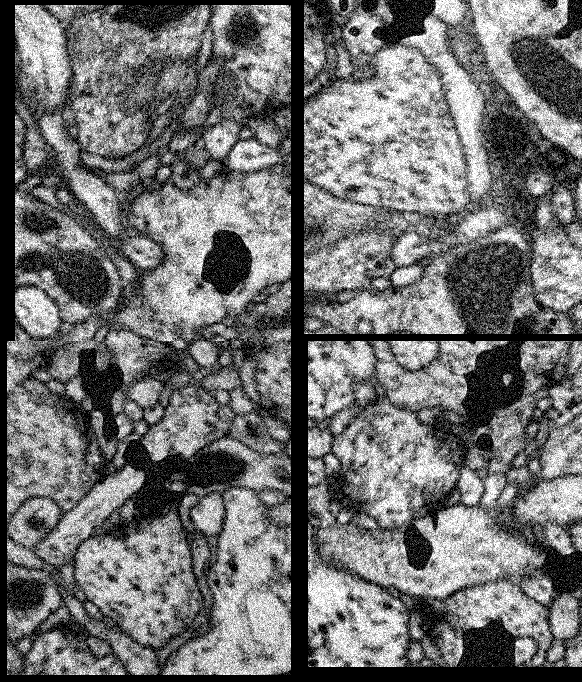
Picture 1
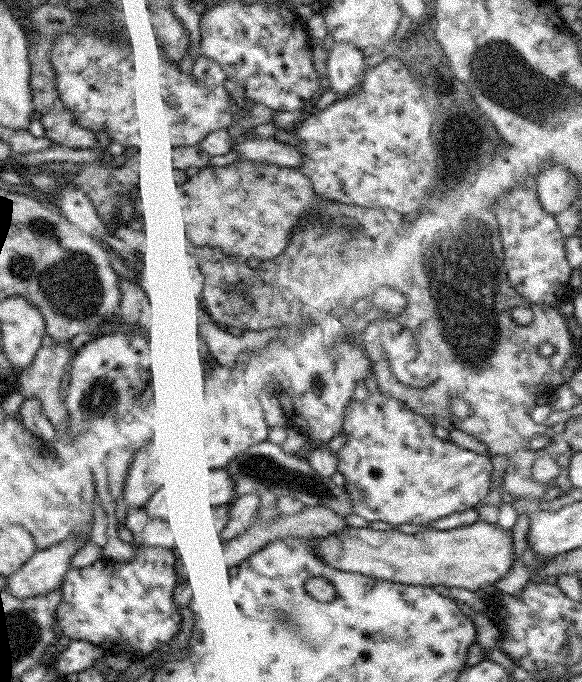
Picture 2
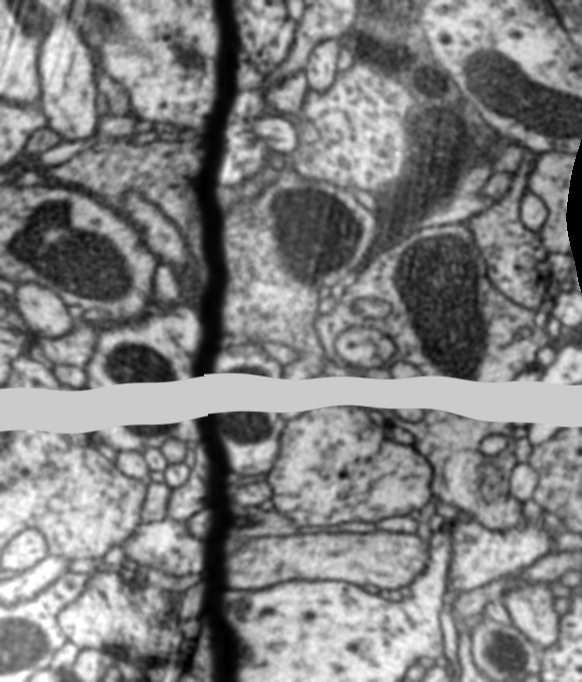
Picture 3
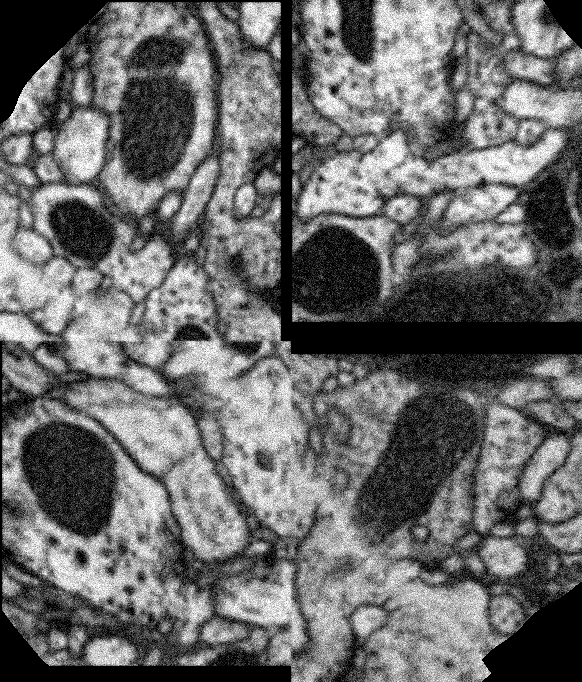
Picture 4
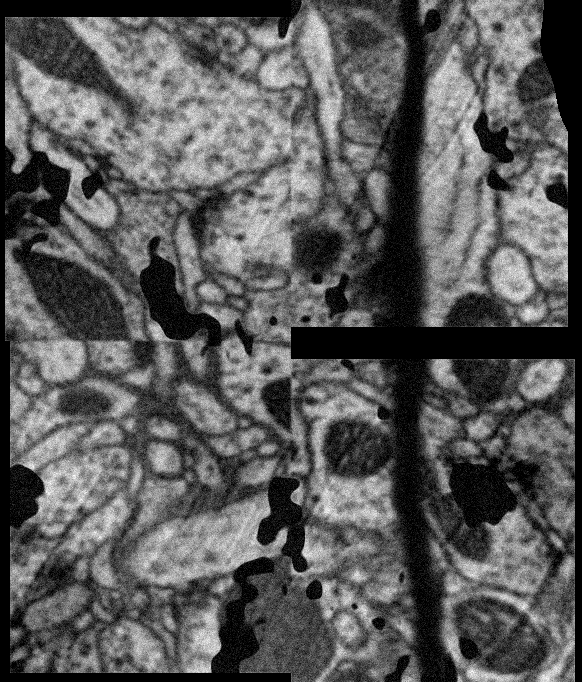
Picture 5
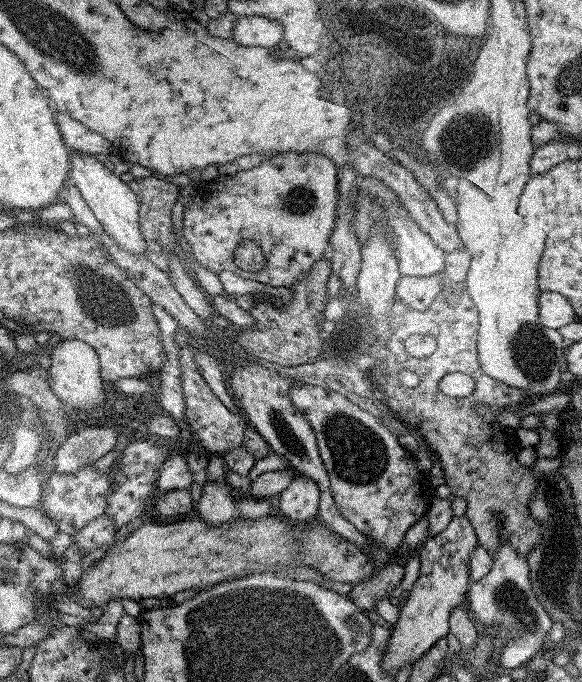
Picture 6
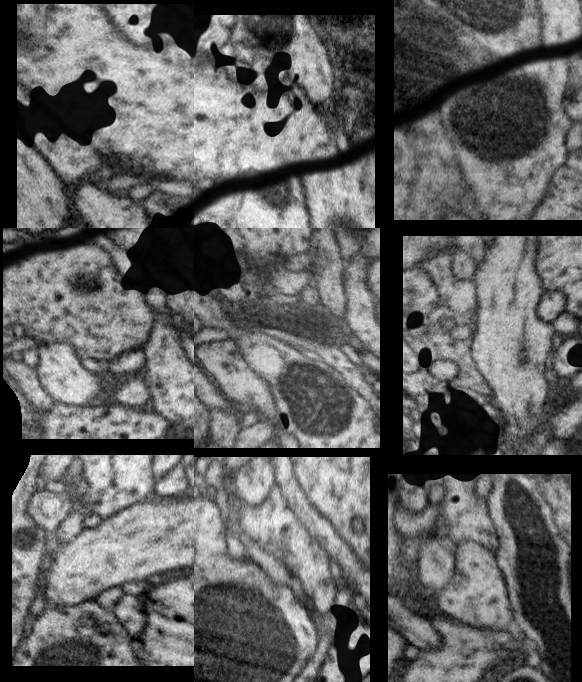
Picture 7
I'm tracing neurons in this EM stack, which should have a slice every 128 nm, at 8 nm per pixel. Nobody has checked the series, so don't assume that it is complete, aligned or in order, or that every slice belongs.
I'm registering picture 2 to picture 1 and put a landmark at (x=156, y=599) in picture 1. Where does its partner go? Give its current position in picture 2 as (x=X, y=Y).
(x=147, y=627)

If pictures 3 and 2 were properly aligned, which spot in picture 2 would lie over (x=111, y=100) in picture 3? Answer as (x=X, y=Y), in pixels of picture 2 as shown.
(x=50, y=118)

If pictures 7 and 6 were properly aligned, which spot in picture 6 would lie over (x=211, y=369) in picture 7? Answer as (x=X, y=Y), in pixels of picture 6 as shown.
(x=248, y=402)

